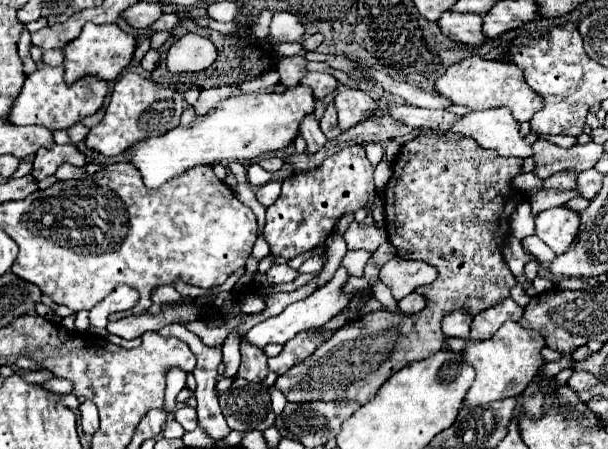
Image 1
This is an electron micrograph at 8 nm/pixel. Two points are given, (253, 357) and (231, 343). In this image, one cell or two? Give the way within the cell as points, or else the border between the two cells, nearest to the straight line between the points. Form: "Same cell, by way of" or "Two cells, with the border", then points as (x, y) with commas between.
Two cells, with the border (235, 377), (235, 374), (238, 372), (240, 366), (240, 339)

